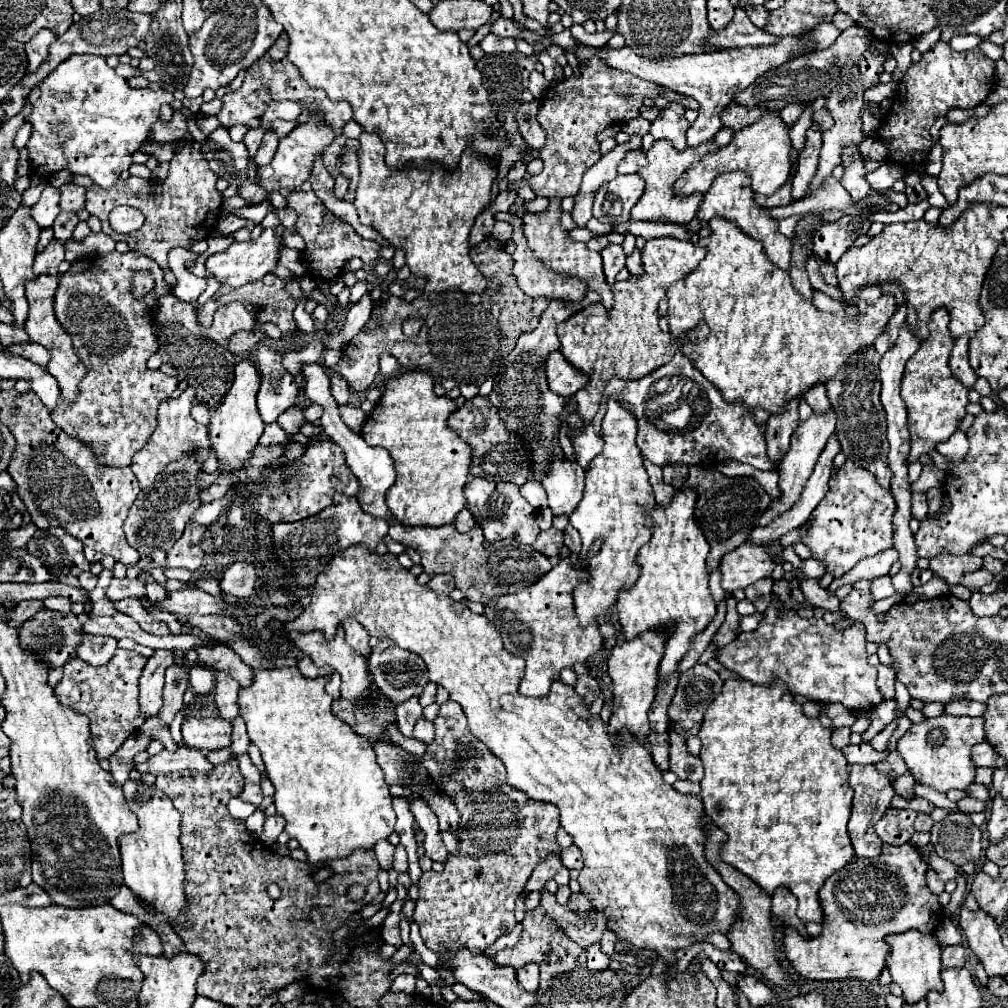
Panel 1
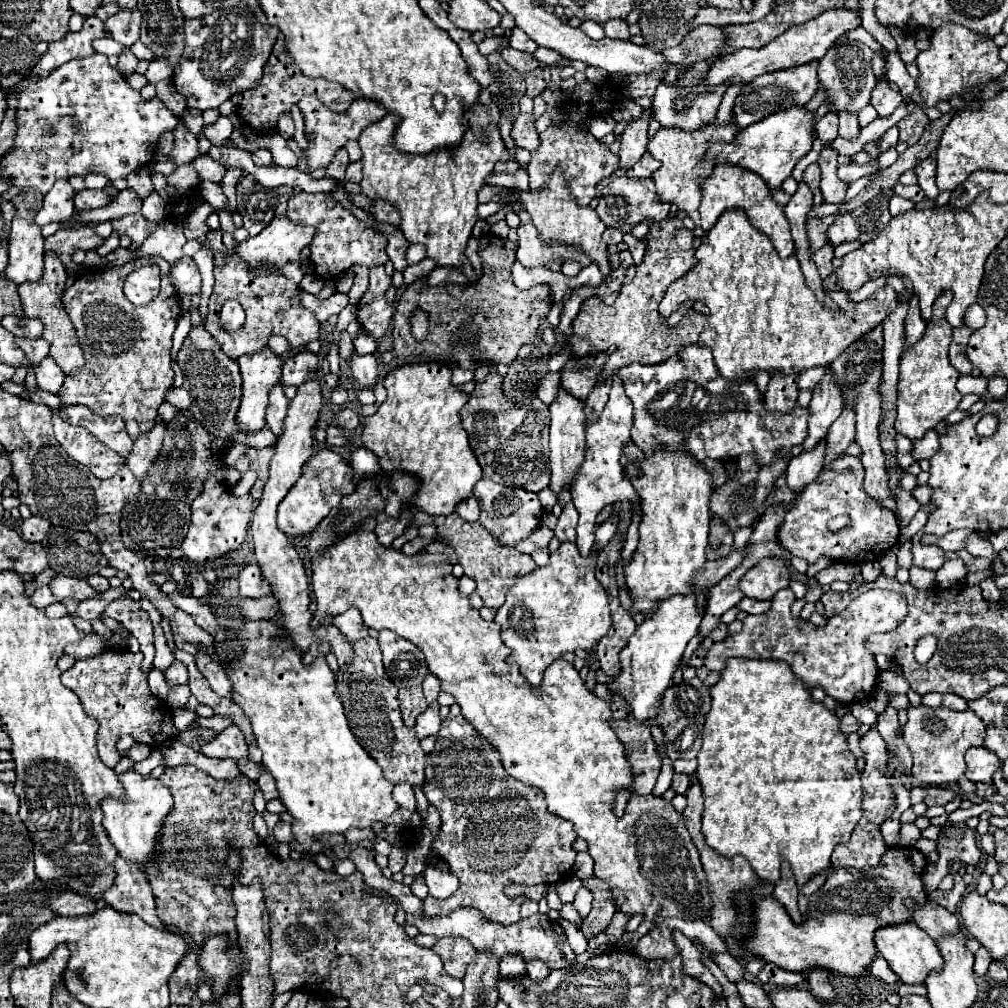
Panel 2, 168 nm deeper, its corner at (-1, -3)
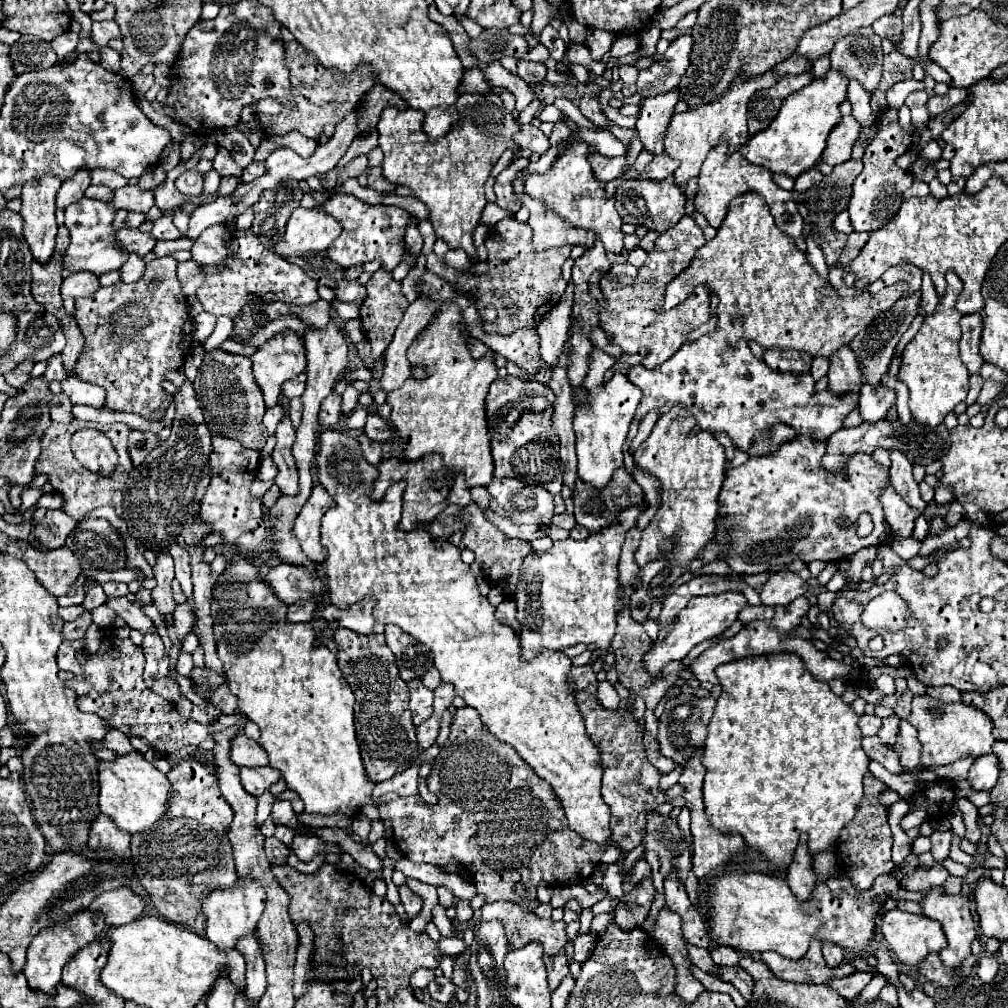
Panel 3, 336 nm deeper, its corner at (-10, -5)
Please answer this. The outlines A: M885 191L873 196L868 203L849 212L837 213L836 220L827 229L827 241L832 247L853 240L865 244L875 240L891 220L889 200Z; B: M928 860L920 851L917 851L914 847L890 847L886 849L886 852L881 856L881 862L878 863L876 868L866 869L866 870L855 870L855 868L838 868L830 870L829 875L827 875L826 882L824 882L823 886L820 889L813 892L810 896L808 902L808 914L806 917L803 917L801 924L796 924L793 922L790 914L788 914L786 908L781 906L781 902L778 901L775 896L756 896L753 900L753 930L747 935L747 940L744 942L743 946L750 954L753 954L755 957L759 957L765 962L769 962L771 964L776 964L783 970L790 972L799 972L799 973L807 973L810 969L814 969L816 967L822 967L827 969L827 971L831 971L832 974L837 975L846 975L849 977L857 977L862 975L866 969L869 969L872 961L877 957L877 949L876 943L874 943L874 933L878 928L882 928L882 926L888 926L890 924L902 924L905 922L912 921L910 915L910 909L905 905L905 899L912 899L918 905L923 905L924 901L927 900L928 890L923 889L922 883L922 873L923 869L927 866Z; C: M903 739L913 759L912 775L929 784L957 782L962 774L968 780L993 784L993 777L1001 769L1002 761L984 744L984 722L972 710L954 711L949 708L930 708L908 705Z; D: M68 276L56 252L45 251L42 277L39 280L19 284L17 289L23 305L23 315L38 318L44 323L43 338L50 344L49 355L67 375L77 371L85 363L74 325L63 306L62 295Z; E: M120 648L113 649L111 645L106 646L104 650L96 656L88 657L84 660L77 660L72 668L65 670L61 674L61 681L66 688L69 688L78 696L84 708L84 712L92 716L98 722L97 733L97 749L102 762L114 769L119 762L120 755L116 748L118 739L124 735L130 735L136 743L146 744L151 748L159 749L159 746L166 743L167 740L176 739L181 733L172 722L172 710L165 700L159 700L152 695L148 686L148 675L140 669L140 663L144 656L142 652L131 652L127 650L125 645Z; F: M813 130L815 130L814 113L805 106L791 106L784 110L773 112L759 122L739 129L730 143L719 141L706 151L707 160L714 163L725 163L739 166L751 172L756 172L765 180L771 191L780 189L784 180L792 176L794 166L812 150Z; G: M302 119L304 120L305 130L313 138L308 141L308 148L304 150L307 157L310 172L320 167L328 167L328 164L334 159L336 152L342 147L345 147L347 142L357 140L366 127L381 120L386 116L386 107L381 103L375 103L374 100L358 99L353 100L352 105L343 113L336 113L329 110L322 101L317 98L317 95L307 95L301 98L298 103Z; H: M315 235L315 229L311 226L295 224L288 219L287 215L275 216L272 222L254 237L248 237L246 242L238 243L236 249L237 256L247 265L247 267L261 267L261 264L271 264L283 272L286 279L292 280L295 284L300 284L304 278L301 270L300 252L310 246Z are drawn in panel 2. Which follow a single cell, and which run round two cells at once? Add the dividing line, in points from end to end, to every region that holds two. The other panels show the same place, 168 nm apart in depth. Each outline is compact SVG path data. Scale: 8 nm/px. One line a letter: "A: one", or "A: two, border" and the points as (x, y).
A: one
B: one
C: two, border (983, 745), (973, 746), (964, 754), (965, 773)
D: one
E: one
F: one
G: one
H: one

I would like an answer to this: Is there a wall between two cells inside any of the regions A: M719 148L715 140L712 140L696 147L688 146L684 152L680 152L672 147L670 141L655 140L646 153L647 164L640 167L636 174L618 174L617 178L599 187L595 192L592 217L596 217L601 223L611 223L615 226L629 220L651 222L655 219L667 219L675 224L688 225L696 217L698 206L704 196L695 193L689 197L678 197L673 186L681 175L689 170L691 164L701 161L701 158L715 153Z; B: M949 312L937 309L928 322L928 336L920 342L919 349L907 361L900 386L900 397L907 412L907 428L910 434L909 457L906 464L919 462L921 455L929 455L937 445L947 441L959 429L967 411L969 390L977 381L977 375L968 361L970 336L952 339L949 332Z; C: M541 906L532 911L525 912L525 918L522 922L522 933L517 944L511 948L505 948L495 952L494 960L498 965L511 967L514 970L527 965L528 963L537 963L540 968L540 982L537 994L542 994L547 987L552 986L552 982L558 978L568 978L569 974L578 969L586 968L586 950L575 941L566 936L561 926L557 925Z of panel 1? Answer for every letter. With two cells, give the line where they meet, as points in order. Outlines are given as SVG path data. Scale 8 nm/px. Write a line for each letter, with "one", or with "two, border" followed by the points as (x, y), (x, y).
A: two, border (636, 173), (644, 182), (644, 186), (642, 193), (629, 211), (630, 219)
B: two, border (954, 340), (949, 354), (948, 368), (952, 375), (969, 389)
C: one

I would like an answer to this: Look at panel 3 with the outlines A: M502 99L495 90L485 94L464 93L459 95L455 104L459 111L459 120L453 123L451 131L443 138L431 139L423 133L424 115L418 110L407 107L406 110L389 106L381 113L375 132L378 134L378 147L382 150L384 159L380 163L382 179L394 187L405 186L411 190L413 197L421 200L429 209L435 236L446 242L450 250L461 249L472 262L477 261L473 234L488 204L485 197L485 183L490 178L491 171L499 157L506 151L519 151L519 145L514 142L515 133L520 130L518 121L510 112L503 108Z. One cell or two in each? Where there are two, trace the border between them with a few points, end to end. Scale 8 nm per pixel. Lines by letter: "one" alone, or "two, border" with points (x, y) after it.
A: one

